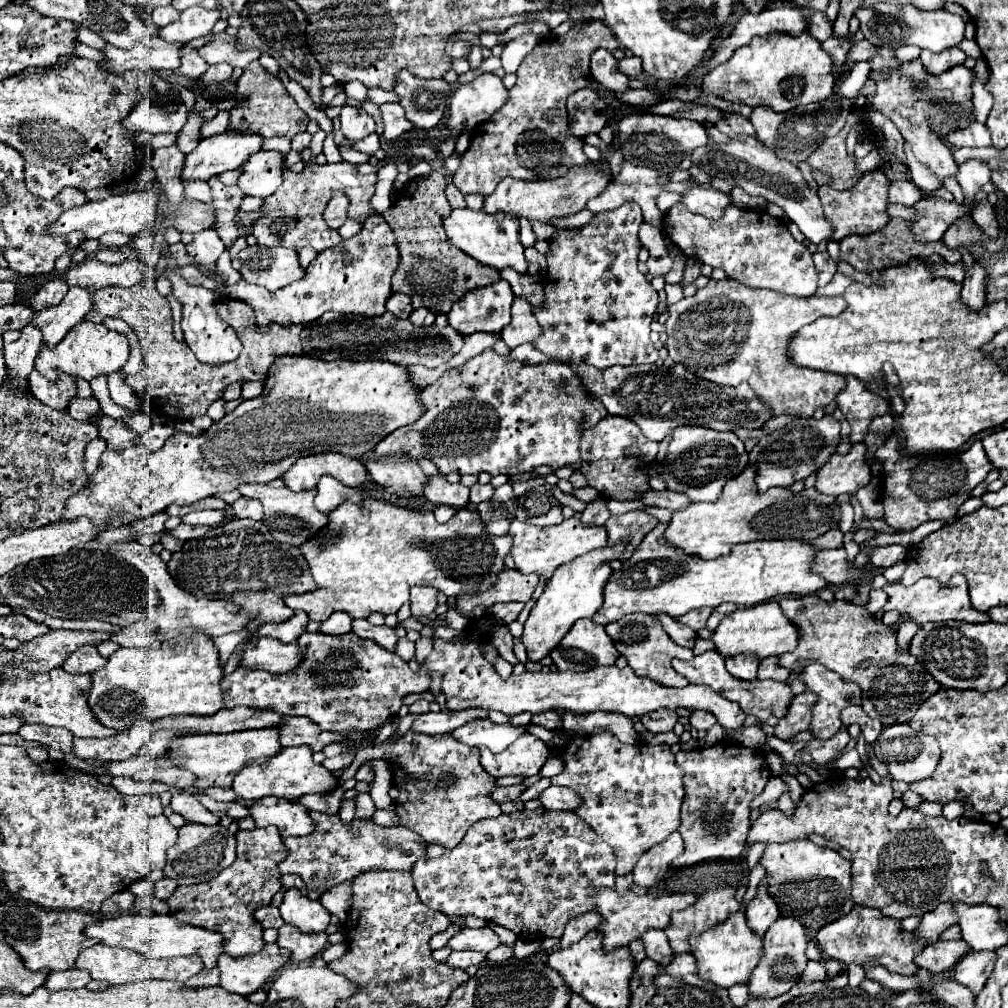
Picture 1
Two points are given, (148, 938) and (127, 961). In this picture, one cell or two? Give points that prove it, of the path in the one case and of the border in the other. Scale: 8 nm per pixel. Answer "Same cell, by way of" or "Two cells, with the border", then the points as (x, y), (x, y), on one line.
Two cells, with the border (100, 943), (107, 946), (128, 948), (133, 952), (143, 954), (144, 957), (152, 959), (196, 955), (196, 957), (201, 957), (204, 968)

